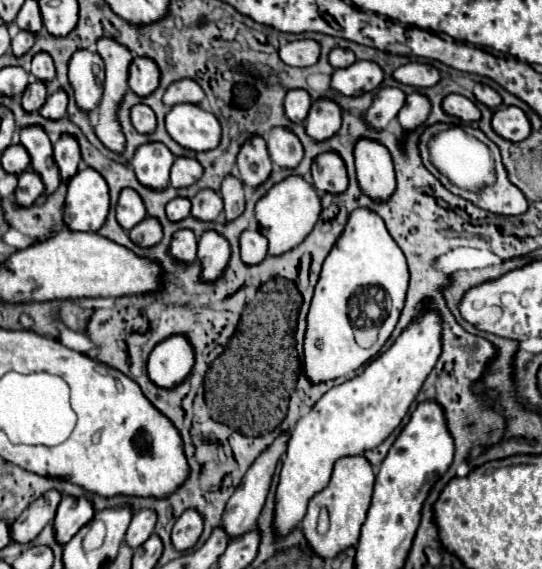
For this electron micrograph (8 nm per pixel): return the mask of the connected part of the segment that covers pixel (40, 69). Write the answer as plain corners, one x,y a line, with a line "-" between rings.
44,51
36,53
36,55
34,55
34,59
32,59
32,71
30,71
30,73
32,73
36,79
40,79
40,81
48,83
48,81
56,75
52,57
50,57
48,53
44,53

